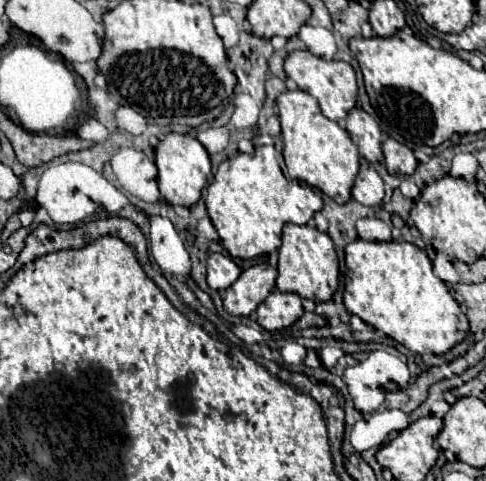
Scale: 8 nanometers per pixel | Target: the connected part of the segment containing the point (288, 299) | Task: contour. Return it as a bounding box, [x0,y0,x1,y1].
[257,290,303,330]

